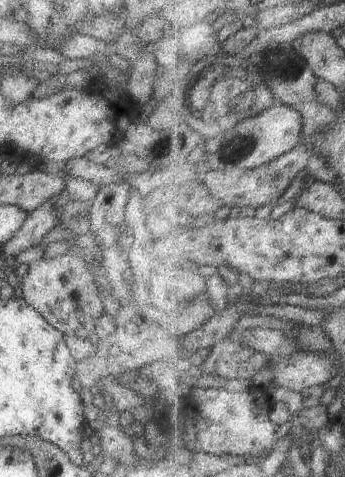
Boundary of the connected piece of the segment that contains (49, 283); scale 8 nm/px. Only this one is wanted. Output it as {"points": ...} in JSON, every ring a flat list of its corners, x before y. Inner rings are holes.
{"points":[[68,252,54,259,41,256,29,264,27,273,21,280,23,300,30,304,55,330,64,335,75,335,83,339,94,332,96,320,103,310,101,294,97,293,94,278,84,265,82,252]]}

